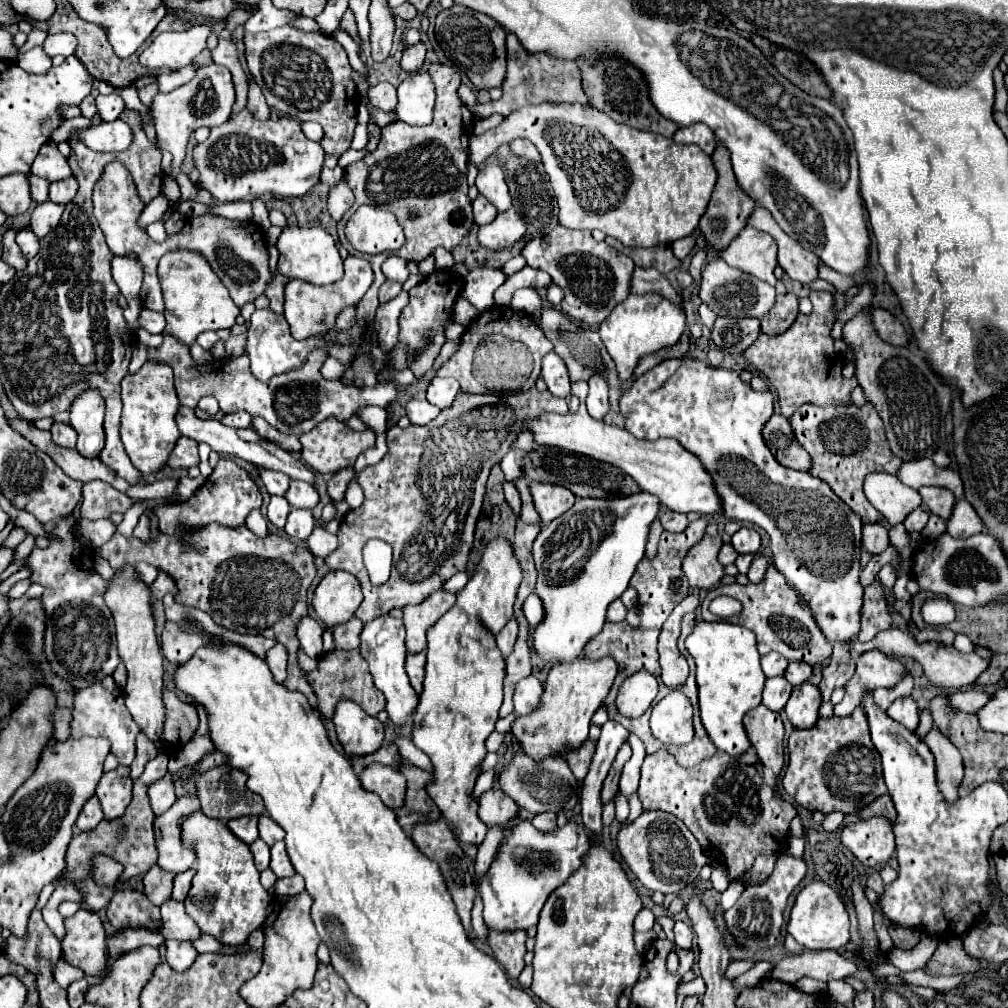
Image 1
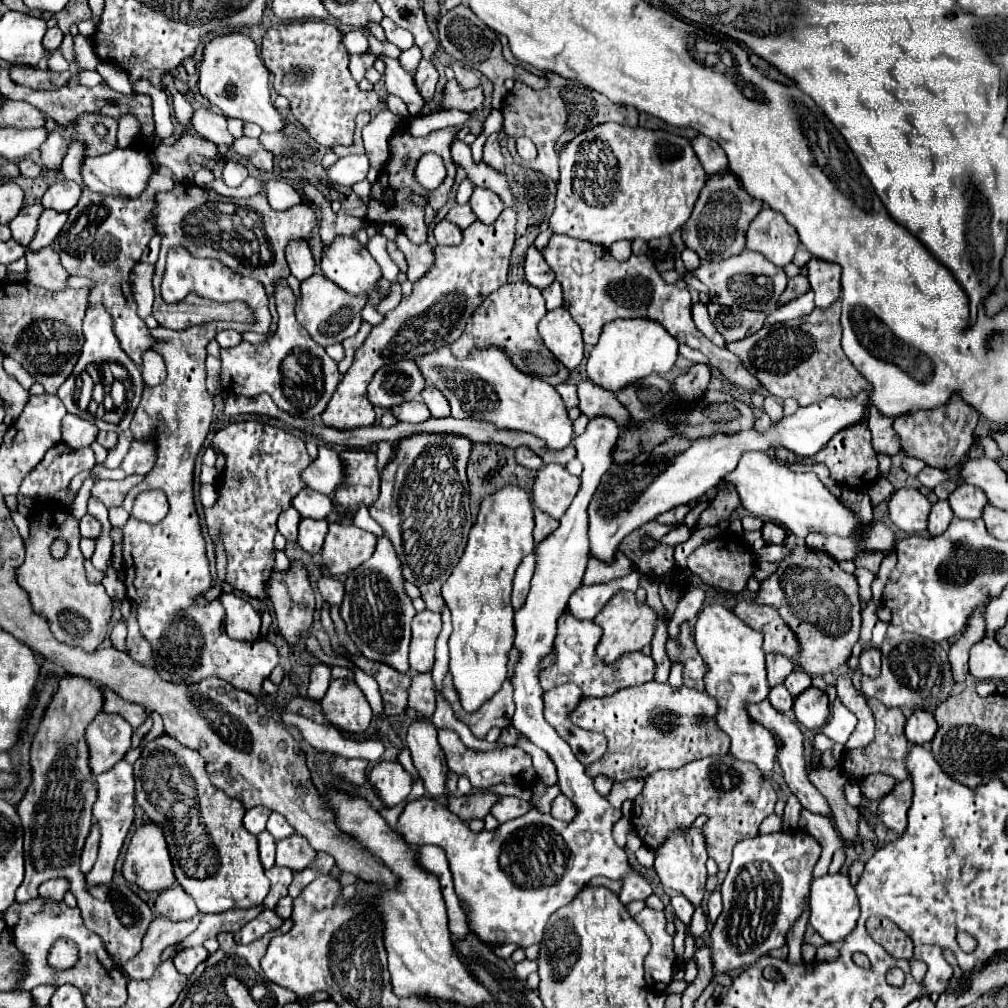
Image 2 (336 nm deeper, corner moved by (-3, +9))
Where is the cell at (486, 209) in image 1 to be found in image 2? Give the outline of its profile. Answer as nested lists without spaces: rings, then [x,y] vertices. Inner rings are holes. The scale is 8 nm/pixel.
[[[475,187],[473,195],[471,195],[471,209],[479,221],[483,221],[485,225],[491,225],[501,215],[505,205],[499,199],[499,195],[495,195],[493,191],[487,191],[483,187]]]

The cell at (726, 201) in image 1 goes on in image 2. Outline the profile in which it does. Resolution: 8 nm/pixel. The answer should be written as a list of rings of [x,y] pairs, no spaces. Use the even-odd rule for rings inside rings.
[[[723,171],[719,175],[711,175],[701,189],[701,195],[695,203],[695,209],[687,223],[683,225],[683,241],[689,249],[693,249],[703,261],[721,261],[731,255],[737,255],[745,249],[745,231],[749,223],[757,217],[763,203],[743,191],[737,175],[731,171]]]

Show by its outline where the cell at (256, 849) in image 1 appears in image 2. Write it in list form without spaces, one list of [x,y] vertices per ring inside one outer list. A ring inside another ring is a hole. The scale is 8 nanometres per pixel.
[[[263,831],[259,837],[259,853],[261,853],[261,863],[265,869],[271,869],[275,865],[275,839],[267,831]]]

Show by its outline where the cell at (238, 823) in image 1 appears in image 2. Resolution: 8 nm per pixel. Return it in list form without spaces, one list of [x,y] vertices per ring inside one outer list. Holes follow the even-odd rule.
[[[265,807],[249,809],[249,811],[245,813],[245,817],[243,817],[243,825],[245,825],[245,829],[247,829],[249,833],[259,835],[259,833],[265,831],[265,823],[267,823],[269,815],[271,815],[271,811],[267,811]]]

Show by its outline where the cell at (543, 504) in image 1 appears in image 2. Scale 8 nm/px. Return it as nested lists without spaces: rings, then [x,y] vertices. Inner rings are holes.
[[[543,465],[535,477],[533,501],[553,519],[561,519],[577,491],[579,477],[569,475],[563,465]]]

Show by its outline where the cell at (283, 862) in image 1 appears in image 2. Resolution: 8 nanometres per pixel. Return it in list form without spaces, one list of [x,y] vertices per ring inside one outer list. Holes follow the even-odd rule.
[[[297,833],[287,839],[277,841],[277,865],[279,867],[289,867],[293,871],[301,871],[311,865],[315,855],[317,855],[317,851],[313,849],[313,855],[311,855],[311,845],[307,843],[307,839],[303,839]]]

